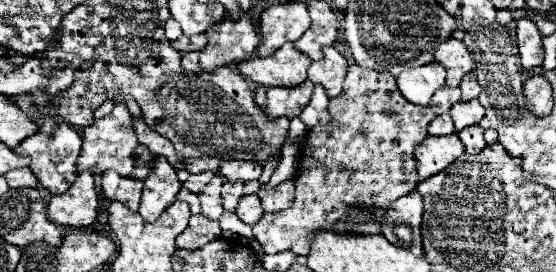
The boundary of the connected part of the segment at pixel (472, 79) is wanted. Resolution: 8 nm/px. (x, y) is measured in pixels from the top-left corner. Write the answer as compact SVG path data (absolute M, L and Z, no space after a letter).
M469 73L469 75L461 81L459 89L461 89L461 93L463 93L461 101L471 101L471 99L477 99L477 97L479 97L479 93L481 93L481 85L477 83L475 73Z

